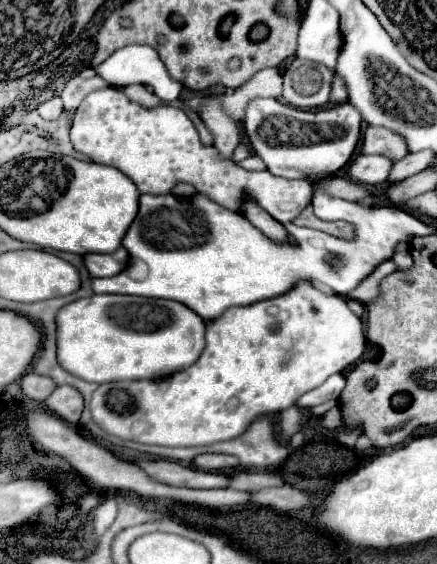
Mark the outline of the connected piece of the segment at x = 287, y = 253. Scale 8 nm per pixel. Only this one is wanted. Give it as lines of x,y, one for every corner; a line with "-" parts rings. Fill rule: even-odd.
322,186
316,188
312,198
314,214
324,220
346,220
354,226
360,226
360,234
354,234
352,240
340,240
326,232
312,230
312,228
300,228
296,230
296,244
290,242
272,242
266,238
258,228
254,228
244,214
232,212
214,200
210,200
204,194
194,194
190,198
178,198
174,194
142,194
140,196
140,210
132,226
128,228
122,246
130,250
134,258
140,258
148,264
148,276
146,280
132,280
126,274
118,274
112,278
94,278
92,290
96,294
134,294
134,296
146,296
146,298
166,298
166,300
178,300
182,304
188,304
196,314
200,314
204,320
218,318
224,310
230,306
248,306
260,300
268,300
274,296
282,296
290,292
298,282
322,282
330,286
338,296
346,296
350,290
354,290
364,278
368,278
378,264
392,258
396,246
400,244
400,230
396,226
412,226
412,230
404,230
408,234
408,240
416,236
416,224
418,218
408,214
406,210
400,210
396,206
364,206
360,202
348,202
342,198
334,198
328,192
324,192

